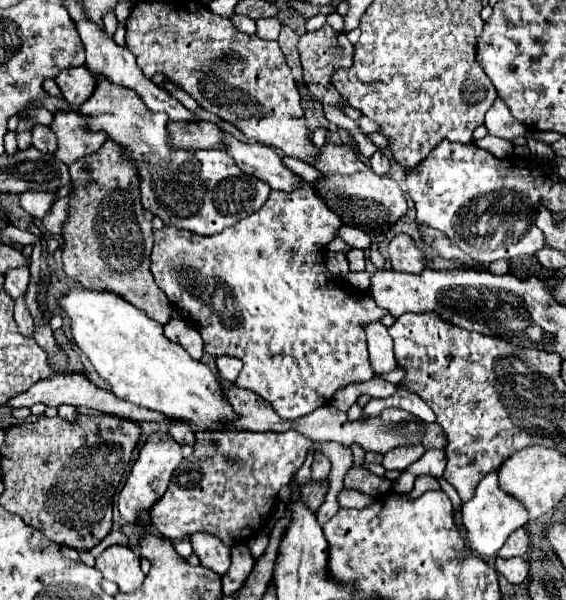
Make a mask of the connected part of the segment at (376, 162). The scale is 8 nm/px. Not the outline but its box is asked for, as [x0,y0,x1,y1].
[369,151,391,175]

